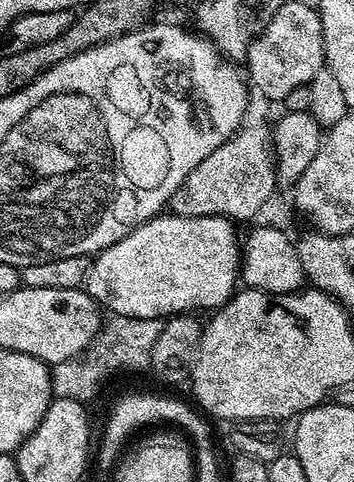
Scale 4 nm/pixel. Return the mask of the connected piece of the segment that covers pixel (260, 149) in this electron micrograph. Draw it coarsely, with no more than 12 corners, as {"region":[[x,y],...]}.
{"region":[[268,125],[224,141],[171,195],[175,217],[249,221],[279,189]]}

